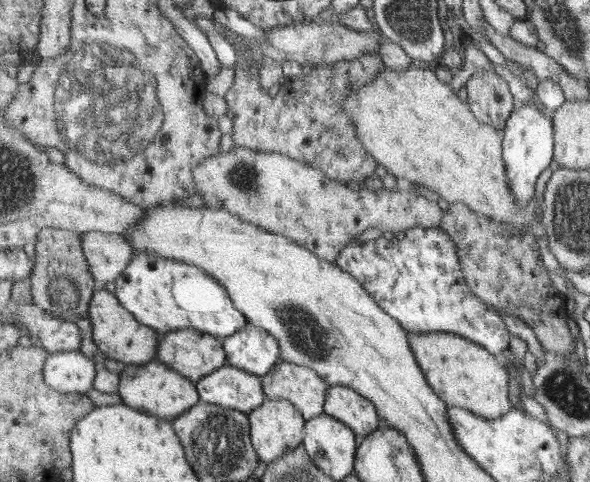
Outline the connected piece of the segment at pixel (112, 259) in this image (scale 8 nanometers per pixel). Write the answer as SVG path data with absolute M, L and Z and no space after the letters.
M90 232L82 234L82 244L97 282L96 290L104 289L106 282L115 282L133 259L134 247L120 234Z

